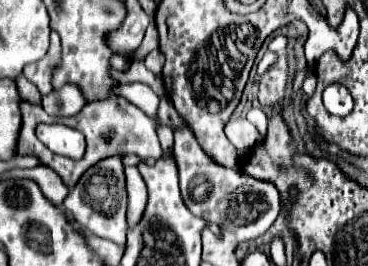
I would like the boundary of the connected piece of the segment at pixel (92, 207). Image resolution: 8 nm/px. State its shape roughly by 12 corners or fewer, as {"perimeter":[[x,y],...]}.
{"perimeter":[[122,156],[88,168],[64,208],[88,232],[126,242]]}

